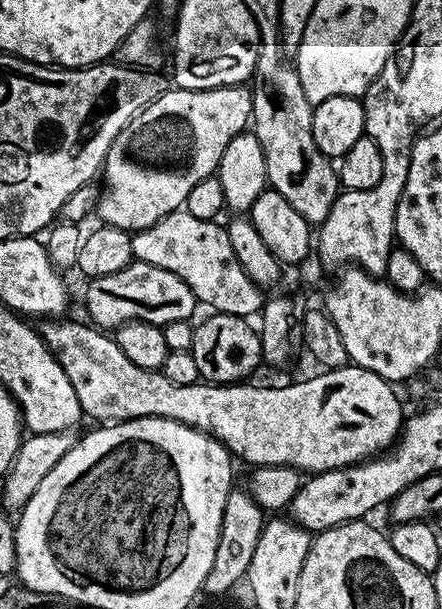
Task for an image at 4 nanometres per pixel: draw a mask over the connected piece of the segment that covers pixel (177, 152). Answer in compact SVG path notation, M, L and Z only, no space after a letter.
M247 86L219 87L216 91L182 91L169 89L142 108L114 137L102 166L104 192L99 192L94 204L94 215L105 227L117 227L135 233L145 231L164 217L181 210L190 193L206 177L217 174L226 145L249 126L252 118L252 96Z

